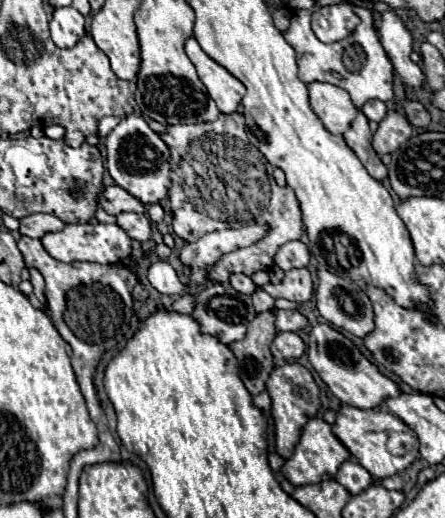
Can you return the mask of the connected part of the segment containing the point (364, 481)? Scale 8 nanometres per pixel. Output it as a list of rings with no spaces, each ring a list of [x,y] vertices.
[[[353,458],[345,460],[339,466],[339,470],[335,474],[335,480],[343,488],[347,488],[347,492],[351,492],[351,494],[359,494],[359,492],[363,492],[365,488],[369,488],[373,484],[373,476],[359,462],[355,462]]]

